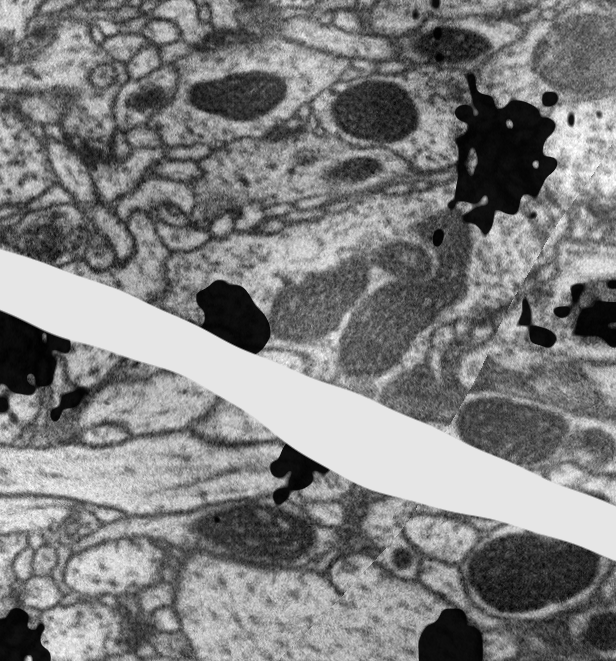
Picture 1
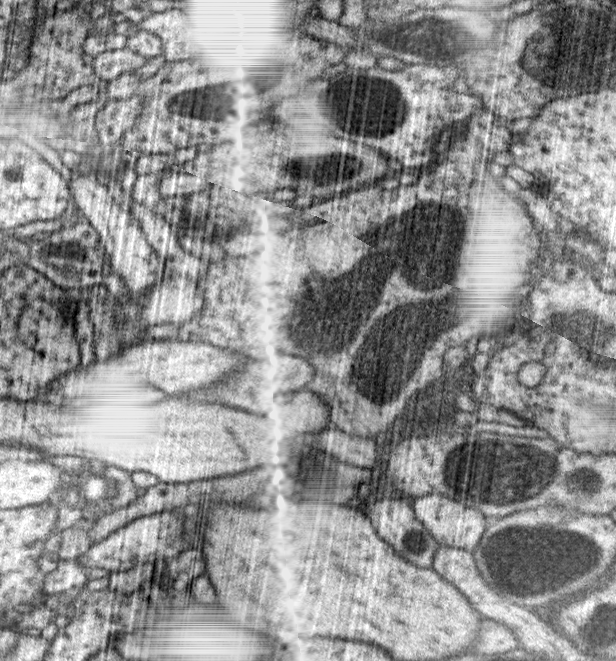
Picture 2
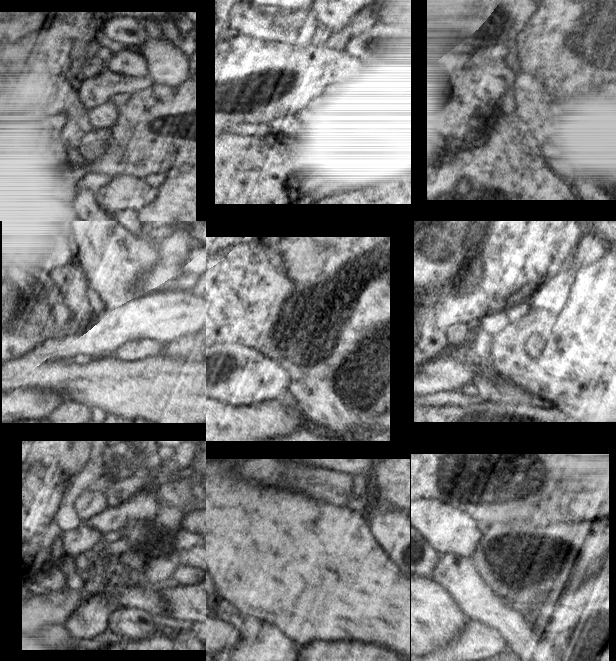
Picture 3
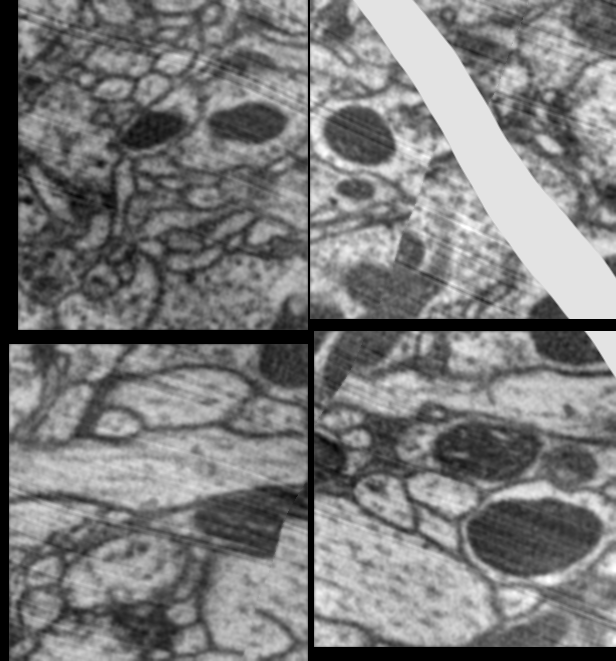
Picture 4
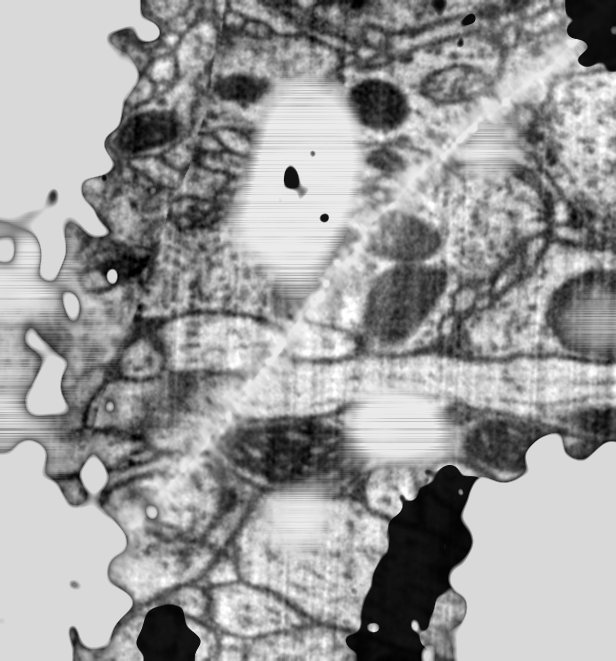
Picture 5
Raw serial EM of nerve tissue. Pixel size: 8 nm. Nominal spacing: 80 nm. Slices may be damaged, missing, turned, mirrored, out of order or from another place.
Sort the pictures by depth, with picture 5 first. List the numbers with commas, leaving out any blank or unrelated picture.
5, 4, 1, 2, 3

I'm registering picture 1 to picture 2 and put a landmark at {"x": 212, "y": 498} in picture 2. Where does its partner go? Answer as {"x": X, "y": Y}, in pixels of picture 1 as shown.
{"x": 174, "y": 532}

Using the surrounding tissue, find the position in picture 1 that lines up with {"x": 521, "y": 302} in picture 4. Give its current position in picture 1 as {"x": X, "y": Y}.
{"x": 554, "y": 284}

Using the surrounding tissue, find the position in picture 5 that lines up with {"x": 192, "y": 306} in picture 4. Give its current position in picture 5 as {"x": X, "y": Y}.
{"x": 192, "y": 265}

